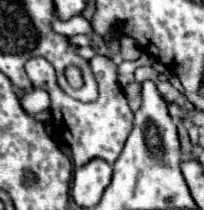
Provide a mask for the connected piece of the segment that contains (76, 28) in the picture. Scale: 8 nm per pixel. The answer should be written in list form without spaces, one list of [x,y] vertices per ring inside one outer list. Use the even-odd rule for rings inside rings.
[[[75,16],[73,20],[67,20],[67,22],[61,22],[61,20],[53,20],[53,30],[57,34],[63,34],[63,36],[71,36],[71,34],[91,34],[93,28],[91,24],[83,18],[83,16]]]

